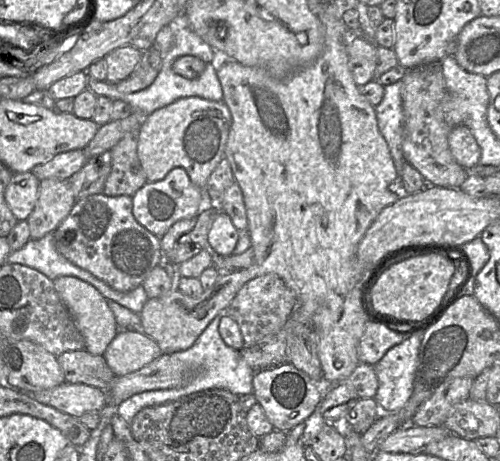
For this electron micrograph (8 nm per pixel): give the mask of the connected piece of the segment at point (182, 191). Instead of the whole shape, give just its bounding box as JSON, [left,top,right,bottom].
[133,168,205,237]

